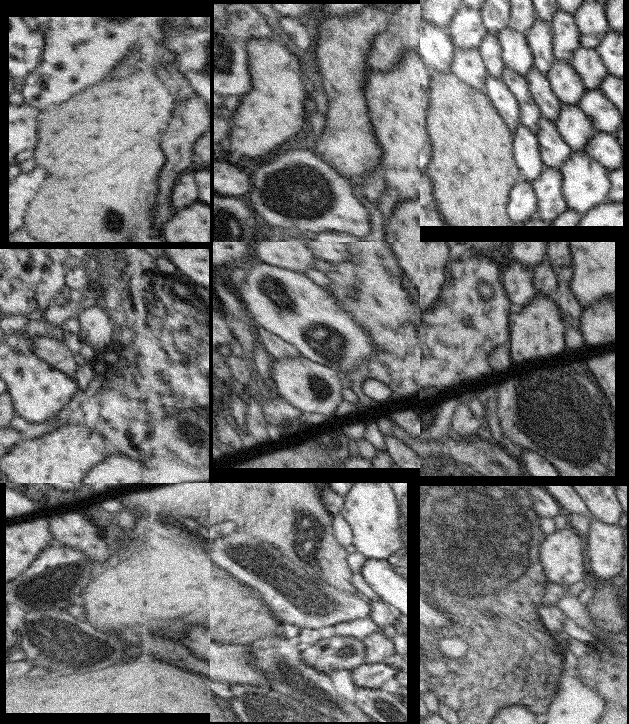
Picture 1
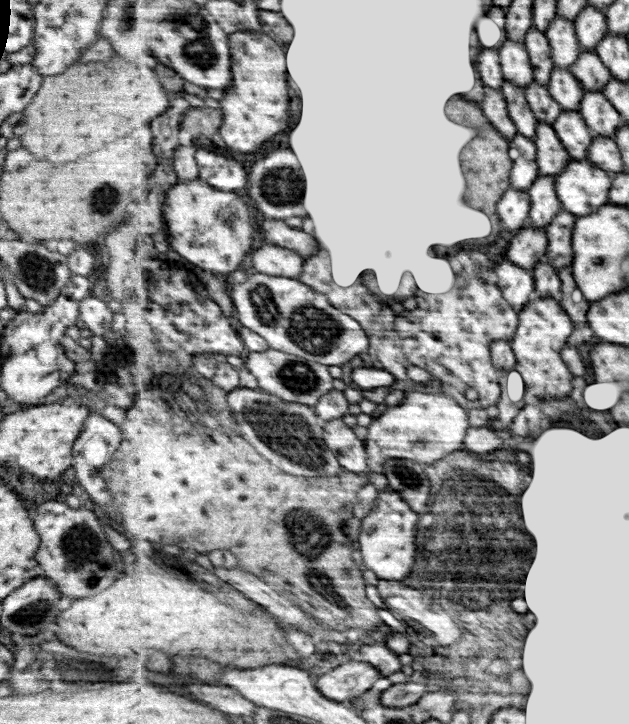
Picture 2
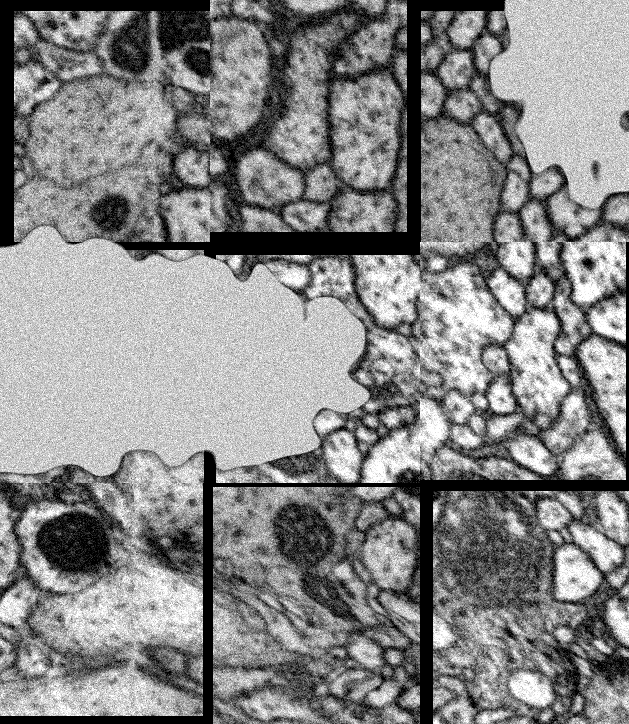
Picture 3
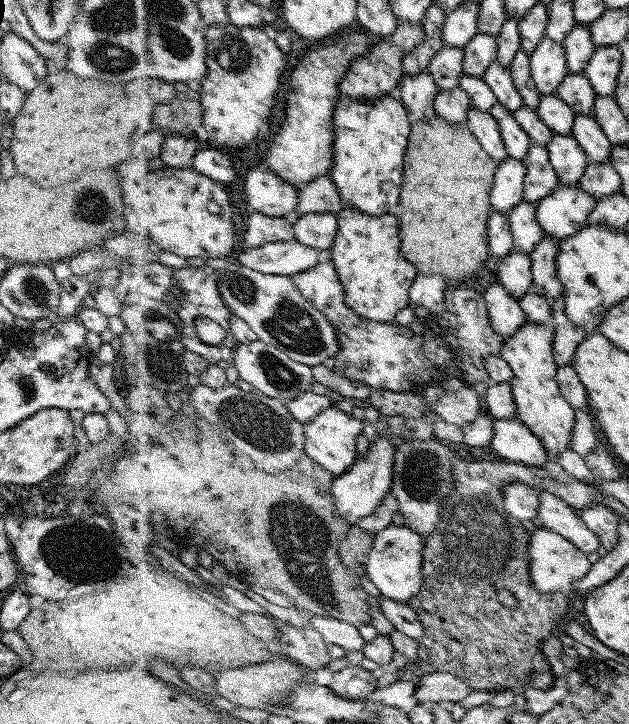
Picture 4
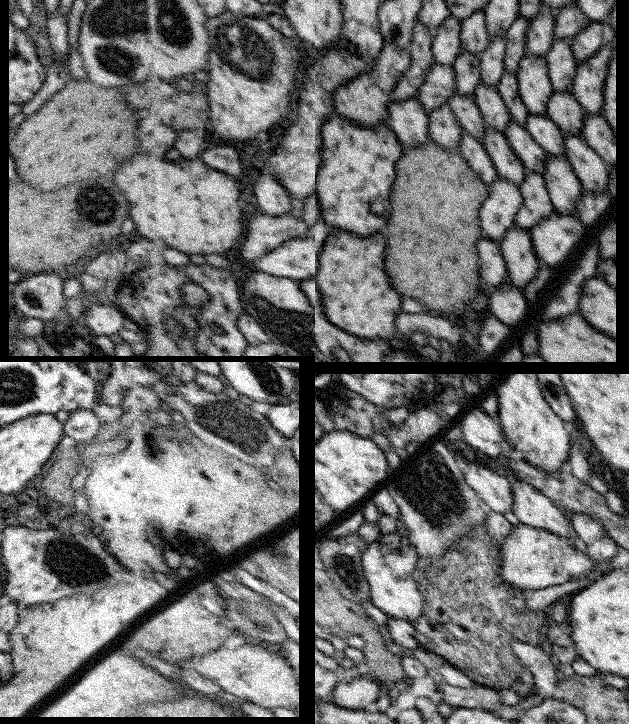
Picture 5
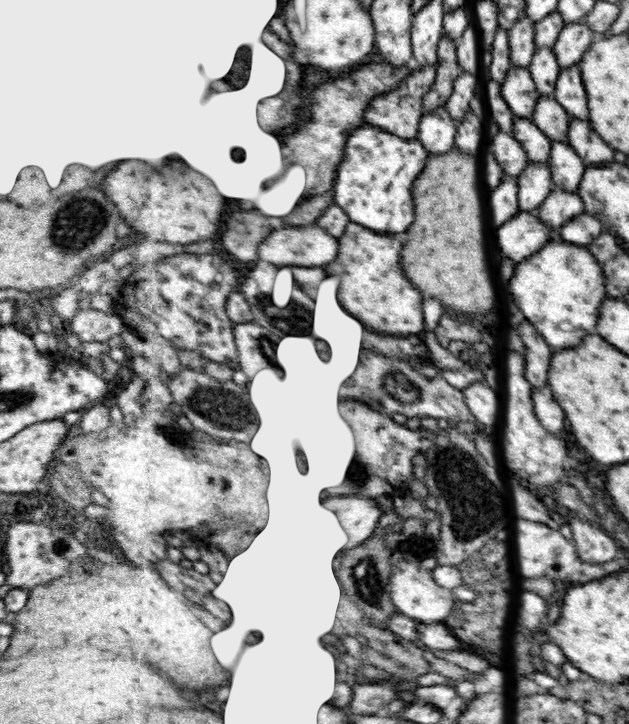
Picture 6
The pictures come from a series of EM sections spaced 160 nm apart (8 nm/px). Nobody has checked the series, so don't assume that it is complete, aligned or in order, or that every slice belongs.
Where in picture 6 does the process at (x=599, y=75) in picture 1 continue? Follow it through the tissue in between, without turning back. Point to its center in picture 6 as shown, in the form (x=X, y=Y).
(x=551, y=117)

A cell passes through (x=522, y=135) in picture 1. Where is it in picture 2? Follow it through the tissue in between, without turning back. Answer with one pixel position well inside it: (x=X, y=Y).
(x=524, y=151)

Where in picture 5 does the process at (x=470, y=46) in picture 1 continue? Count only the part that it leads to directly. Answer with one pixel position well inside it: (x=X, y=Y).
(x=442, y=85)

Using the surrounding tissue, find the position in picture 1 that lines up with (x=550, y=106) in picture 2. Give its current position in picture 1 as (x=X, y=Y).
(x=546, y=109)

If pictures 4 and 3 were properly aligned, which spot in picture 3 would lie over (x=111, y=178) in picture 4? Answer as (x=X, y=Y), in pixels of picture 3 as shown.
(x=124, y=189)

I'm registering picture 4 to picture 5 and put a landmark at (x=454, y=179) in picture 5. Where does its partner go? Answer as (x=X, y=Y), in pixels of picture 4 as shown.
(x=458, y=169)

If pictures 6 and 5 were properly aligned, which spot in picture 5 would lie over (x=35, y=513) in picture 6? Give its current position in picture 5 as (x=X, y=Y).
(x=22, y=521)

